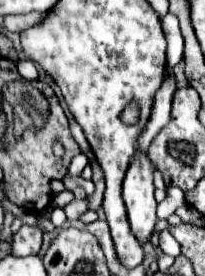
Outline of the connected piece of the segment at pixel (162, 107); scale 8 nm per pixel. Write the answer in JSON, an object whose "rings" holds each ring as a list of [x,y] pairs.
{"rings":[[[167,74],[161,88],[157,90],[155,94],[155,102],[153,102],[153,110],[151,110],[151,118],[145,126],[145,130],[141,132],[137,144],[139,144],[139,150],[147,150],[151,140],[157,136],[157,132],[169,122],[169,112],[171,112],[171,100],[173,100],[173,94],[175,94],[175,78],[173,74]]]}

